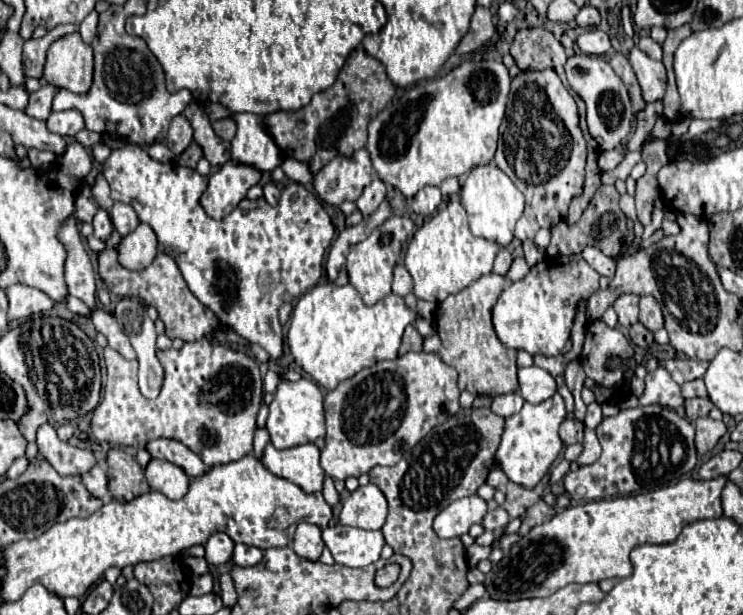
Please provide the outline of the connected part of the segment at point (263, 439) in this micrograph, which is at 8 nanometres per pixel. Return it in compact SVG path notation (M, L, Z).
M265 427L257 429L257 431L255 431L255 443L253 443L253 453L255 453L255 457L261 457L261 453L263 453L263 449L265 449L267 443L269 443L269 431L267 431Z

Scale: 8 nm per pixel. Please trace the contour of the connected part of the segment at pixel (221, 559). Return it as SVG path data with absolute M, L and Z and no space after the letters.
M215 533L205 543L205 559L209 565L221 565L231 559L235 543L227 533Z

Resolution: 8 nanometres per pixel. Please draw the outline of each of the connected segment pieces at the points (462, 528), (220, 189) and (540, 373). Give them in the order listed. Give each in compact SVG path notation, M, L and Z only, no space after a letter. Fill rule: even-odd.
M469 495L453 501L443 509L433 523L433 529L443 539L455 539L469 531L471 525L481 523L487 515L487 503L479 495Z
M227 161L223 169L209 177L209 187L201 197L205 213L213 219L223 219L239 205L241 199L245 199L249 187L257 185L259 179L261 171L253 165Z
M533 365L519 369L519 391L525 401L541 403L557 393L557 383L549 371Z

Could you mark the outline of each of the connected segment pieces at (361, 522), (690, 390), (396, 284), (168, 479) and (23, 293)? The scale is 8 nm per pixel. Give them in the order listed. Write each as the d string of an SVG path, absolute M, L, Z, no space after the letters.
M373 483L353 491L341 509L339 523L361 527L361 529L381 529L387 517L387 499L381 489Z
M695 379L695 381L683 383L683 385L681 385L681 393L683 393L683 397L685 397L685 399L693 399L693 397L707 397L707 389L705 389L703 379Z
M397 265L393 271L393 293L405 297L407 293L411 293L411 289L413 289L413 281L409 271L403 265Z
M151 459L145 467L145 477L151 489L163 493L169 499L181 499L189 487L189 477L185 471L163 459Z
M11 285L5 289L9 297L9 319L29 317L33 313L49 313L53 309L53 301L39 289L27 285Z

